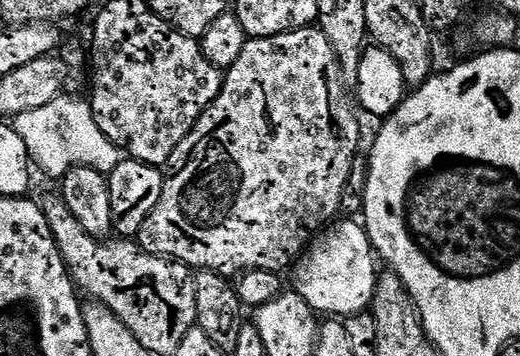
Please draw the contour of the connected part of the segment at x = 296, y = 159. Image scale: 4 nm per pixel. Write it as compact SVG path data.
M320 28L292 29L290 33L280 33L274 37L252 38L243 47L243 55L239 55L239 59L235 59L235 63L224 74L219 95L210 103L207 111L203 111L203 115L197 120L197 126L185 136L183 143L175 147L167 166L163 195L159 203L155 203L155 211L147 215L147 223L143 223L143 227L137 233L136 244L152 257L167 257L171 261L183 262L190 270L219 273L222 277L230 279L236 278L247 269L262 269L275 274L280 274L281 269L288 270L310 244L309 229L320 231L338 216L337 209L339 213L345 200L345 191L349 187L353 158L359 153L357 144L360 143L361 137L357 134L358 114L351 101L349 106L349 101L345 98L345 89L341 84L341 65L337 62L337 56L327 35L323 35Z

